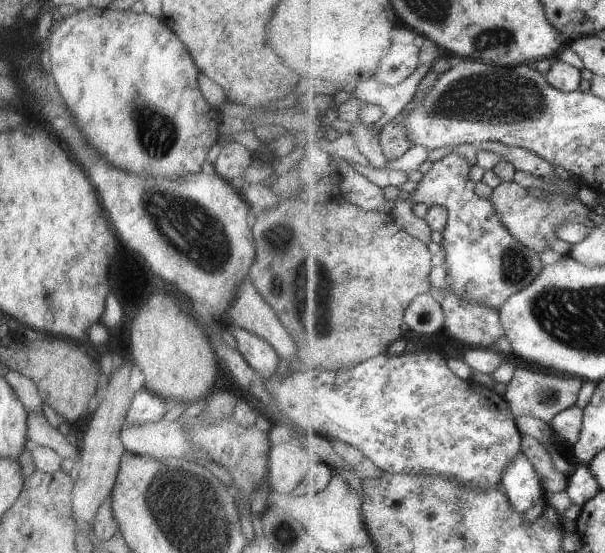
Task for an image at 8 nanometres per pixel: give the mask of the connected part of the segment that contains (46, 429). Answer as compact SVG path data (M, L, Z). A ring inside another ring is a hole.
M26 411L26 437L31 446L46 446L52 448L61 459L79 461L79 451L76 451L76 445L71 445L65 435L51 427L42 412Z

